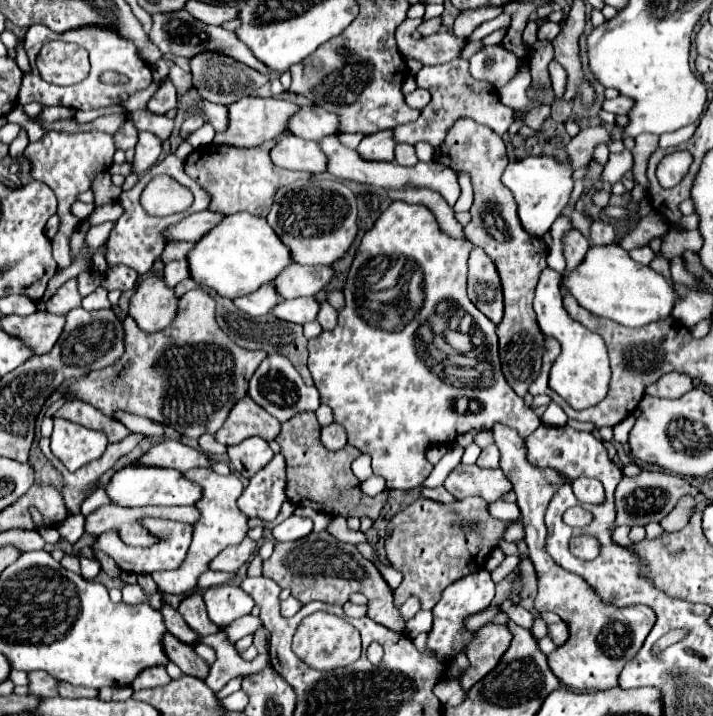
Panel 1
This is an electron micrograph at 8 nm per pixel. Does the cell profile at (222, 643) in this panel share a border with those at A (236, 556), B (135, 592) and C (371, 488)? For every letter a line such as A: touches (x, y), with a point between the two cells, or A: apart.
A: apart
B: apart
C: apart

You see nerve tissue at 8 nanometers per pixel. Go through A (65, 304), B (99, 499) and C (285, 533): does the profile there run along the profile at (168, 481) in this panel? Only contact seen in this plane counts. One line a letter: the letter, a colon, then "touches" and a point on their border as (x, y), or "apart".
A: apart
B: touches (107, 494)
C: apart

